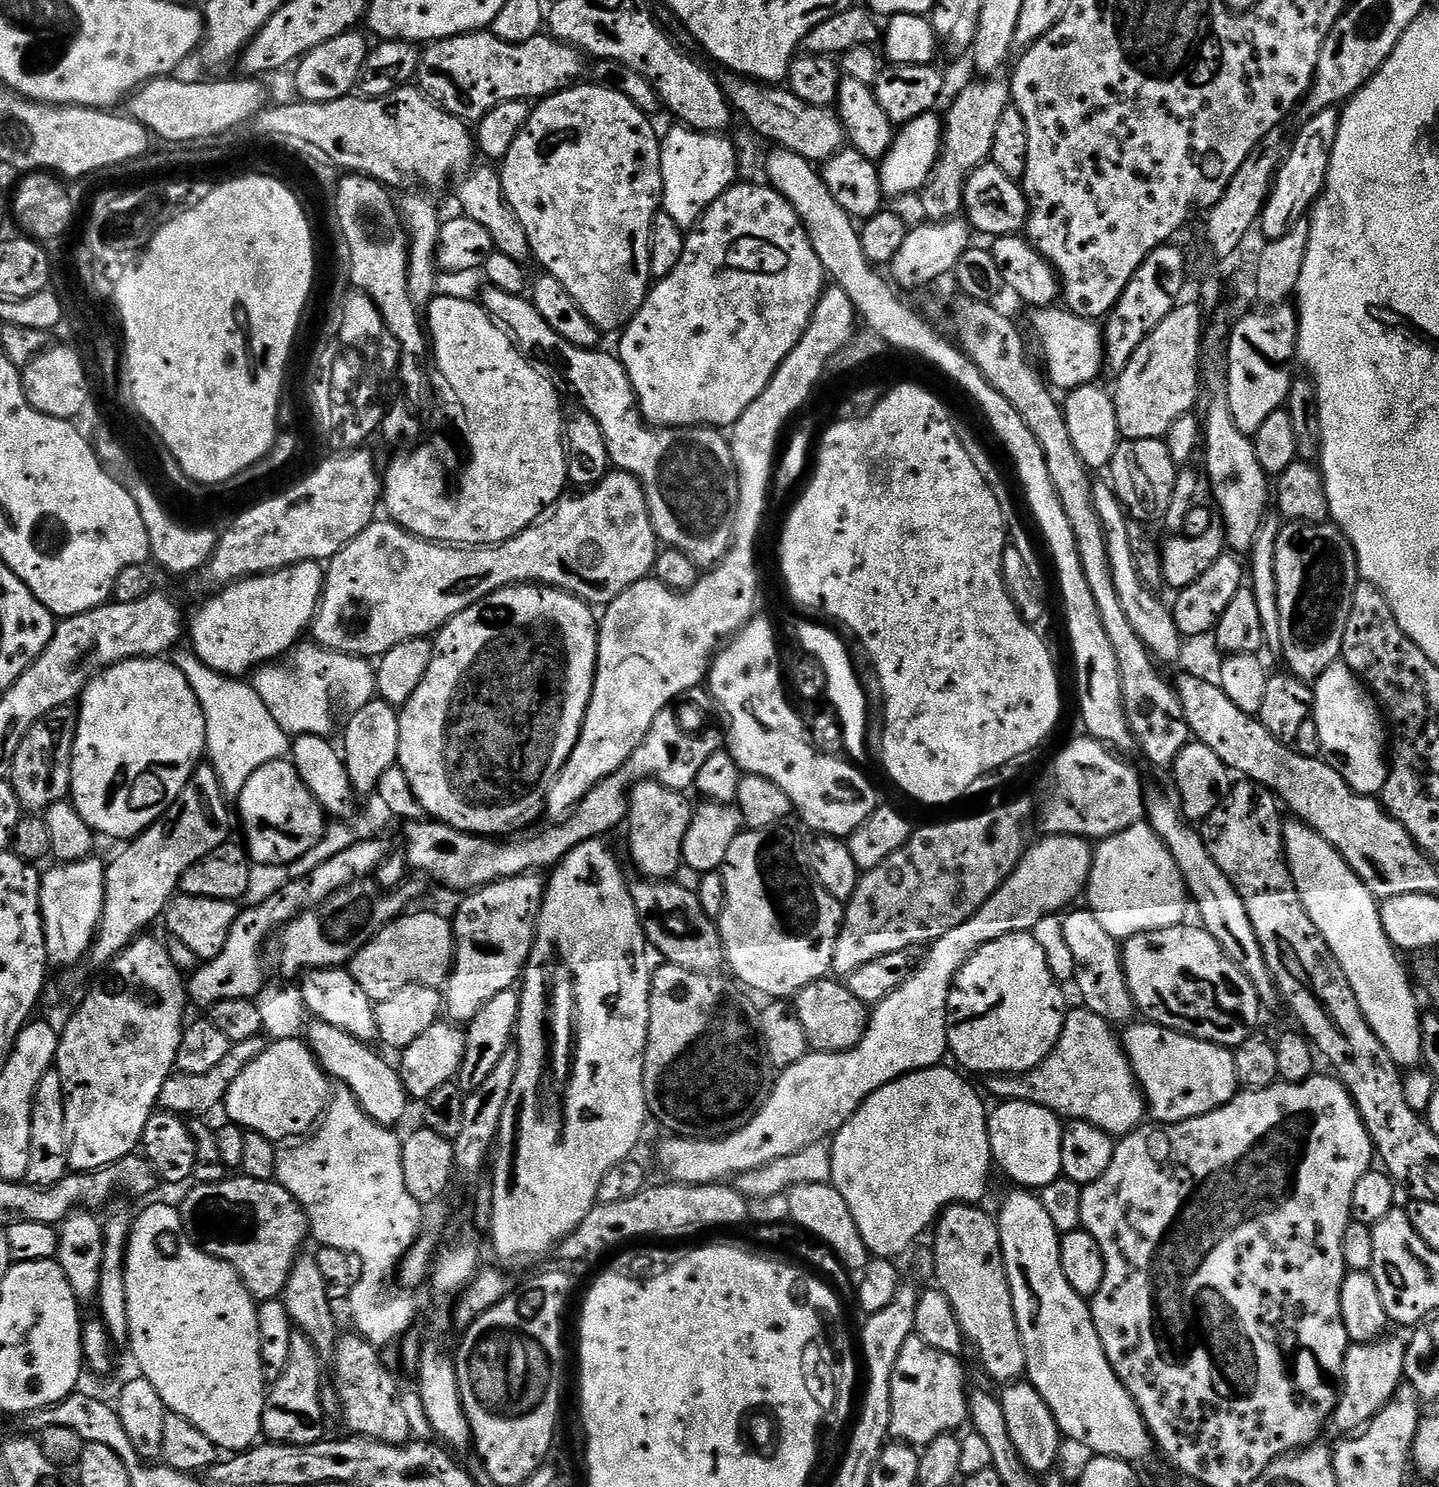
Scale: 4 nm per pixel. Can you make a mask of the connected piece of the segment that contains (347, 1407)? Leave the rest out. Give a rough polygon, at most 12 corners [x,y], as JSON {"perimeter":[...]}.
{"perimeter":[[355,1330],[337,1335],[331,1387],[347,1431],[413,1439],[402,1388]]}

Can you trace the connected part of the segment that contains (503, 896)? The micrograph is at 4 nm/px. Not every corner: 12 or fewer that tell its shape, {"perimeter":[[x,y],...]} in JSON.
{"perimeter":[[546,880],[463,897],[443,1011],[466,1026],[532,960]]}

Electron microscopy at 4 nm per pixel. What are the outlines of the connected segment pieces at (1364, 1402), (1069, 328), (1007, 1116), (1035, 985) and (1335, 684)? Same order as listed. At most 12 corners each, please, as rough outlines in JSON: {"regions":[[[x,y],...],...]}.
{"regions":[[[1405,1337],[1352,1344],[1331,1423],[1363,1429],[1405,1383]],[[1033,307],[1053,389],[1093,383],[1104,365],[1097,321]],[[995,1105],[992,1159],[1028,1190],[1062,1176],[1061,1117]],[[1031,932],[994,938],[948,999],[965,1073],[1019,1074],[1070,1008]],[[1343,659],[1315,680],[1320,756],[1363,796],[1390,767],[1376,697]]]}

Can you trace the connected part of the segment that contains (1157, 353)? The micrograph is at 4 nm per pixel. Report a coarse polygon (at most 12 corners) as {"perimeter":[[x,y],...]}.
{"perimeter":[[1199,303],[1134,350],[1111,389],[1126,440],[1164,440],[1202,396]]}

